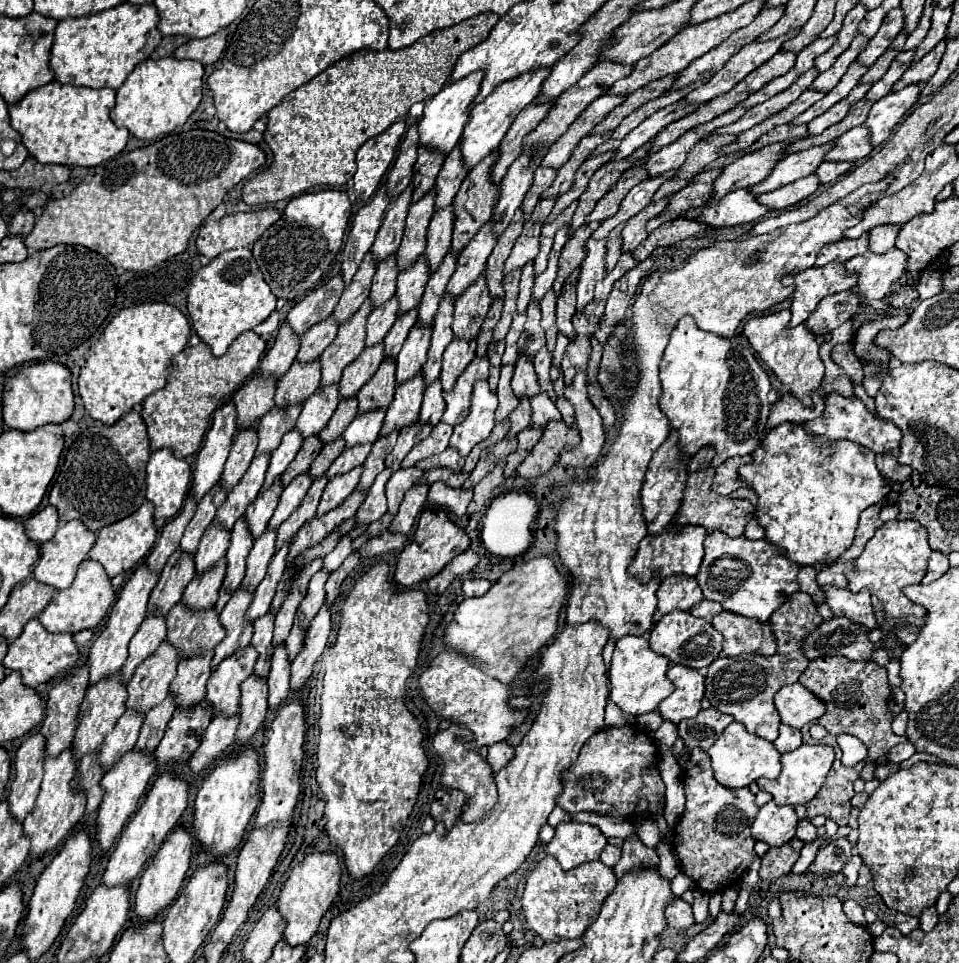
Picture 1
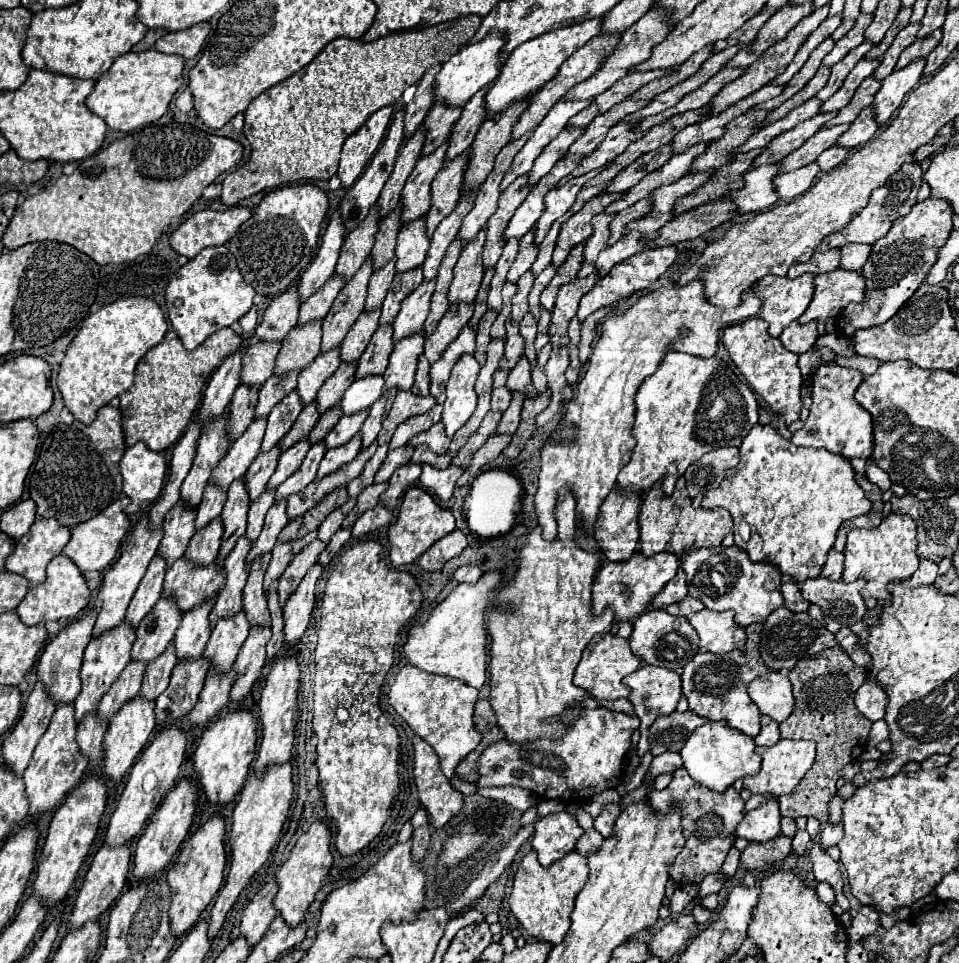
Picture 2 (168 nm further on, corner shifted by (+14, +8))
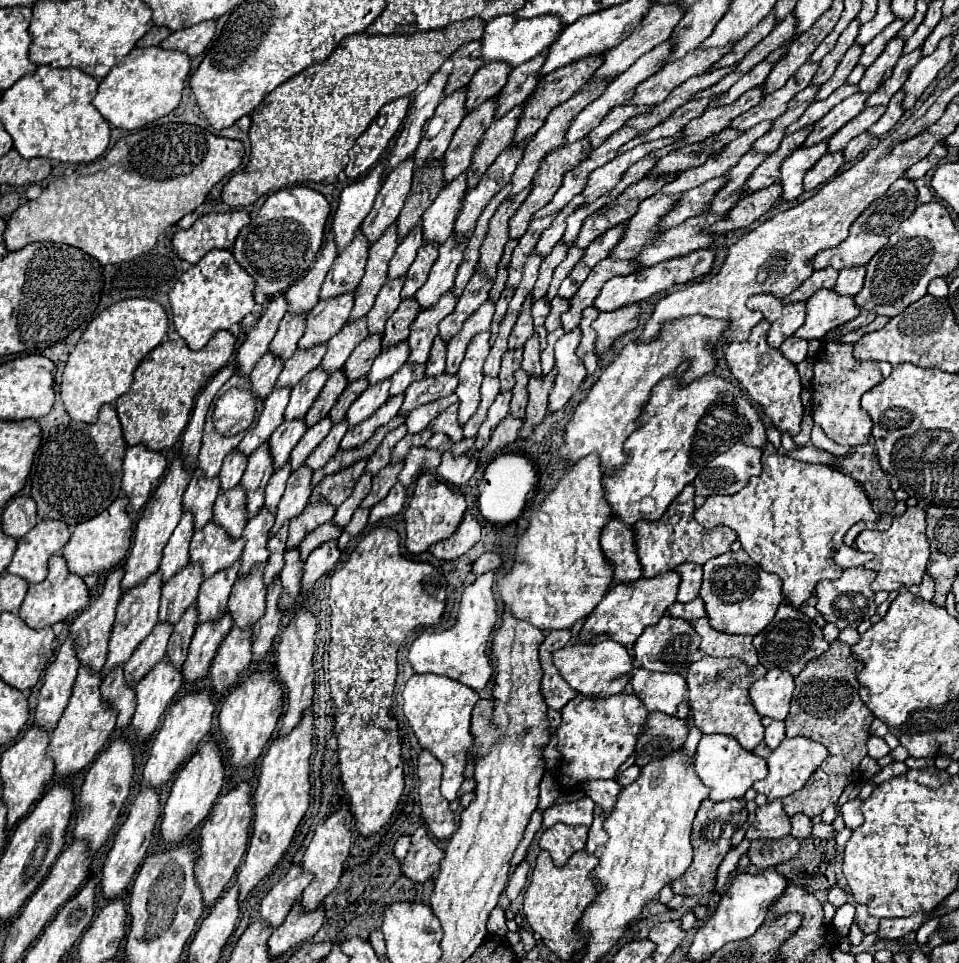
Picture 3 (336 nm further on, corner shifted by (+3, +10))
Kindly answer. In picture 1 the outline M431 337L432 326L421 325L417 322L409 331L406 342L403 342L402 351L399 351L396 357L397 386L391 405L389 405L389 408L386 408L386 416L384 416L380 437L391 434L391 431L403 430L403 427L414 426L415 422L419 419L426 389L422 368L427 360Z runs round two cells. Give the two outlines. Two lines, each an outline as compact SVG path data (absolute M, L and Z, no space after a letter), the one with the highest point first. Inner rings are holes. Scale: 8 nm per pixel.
M415 323L409 331L406 342L403 342L402 351L396 357L396 382L407 382L414 378L427 360L427 352L432 337L432 326Z
M422 370L407 382L397 384L391 405L386 408L380 437L391 434L391 431L403 430L403 427L414 426L420 416L425 389Z

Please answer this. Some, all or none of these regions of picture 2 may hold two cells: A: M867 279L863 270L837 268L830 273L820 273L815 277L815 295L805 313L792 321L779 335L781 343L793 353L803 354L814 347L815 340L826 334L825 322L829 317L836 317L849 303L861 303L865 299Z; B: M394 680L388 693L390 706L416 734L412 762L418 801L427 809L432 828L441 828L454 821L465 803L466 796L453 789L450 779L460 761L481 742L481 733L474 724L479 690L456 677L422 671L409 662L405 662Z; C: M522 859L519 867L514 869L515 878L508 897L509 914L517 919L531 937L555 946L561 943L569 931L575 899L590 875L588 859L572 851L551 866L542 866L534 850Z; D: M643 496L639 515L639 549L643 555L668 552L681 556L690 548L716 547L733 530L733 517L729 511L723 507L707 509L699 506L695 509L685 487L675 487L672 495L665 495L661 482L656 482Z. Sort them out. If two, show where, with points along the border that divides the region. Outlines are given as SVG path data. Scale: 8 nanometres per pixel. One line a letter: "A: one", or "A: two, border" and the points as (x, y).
A: two, border (799, 318), (802, 323), (815, 320), (820, 334)
B: two, border (416, 734), (424, 738), (436, 752), (440, 769), (449, 780)
C: one
D: one

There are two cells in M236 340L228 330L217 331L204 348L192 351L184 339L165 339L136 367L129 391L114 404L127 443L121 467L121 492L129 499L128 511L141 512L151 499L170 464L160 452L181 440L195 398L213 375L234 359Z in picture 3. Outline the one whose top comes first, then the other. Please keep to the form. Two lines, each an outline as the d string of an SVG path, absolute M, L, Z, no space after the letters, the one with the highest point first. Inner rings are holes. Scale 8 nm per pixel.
M222 330L214 333L206 346L198 351L189 349L184 339L181 338L176 341L165 339L161 345L152 349L136 367L129 391L118 397L114 404L127 446L142 444L156 452L174 447L181 440L183 431L186 430L197 395L210 382L213 375L220 371L221 367L225 367L229 361L234 359L236 340L228 330Z
M142 444L127 446L121 467L121 492L129 499L128 511L143 510L169 464L160 452Z

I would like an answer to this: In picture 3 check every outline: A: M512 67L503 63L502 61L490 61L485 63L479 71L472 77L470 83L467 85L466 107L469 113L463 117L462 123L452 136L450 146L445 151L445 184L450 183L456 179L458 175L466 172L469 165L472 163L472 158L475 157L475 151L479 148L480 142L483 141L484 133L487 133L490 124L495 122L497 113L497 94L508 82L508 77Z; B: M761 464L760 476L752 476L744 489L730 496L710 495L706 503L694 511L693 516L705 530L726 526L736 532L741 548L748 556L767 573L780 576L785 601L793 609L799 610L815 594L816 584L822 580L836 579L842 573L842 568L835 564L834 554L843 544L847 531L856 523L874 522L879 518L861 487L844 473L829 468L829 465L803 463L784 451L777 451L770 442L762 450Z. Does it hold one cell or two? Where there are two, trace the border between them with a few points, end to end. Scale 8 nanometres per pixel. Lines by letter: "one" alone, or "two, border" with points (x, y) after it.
A: two, border (496, 96), (488, 98), (469, 111)
B: one

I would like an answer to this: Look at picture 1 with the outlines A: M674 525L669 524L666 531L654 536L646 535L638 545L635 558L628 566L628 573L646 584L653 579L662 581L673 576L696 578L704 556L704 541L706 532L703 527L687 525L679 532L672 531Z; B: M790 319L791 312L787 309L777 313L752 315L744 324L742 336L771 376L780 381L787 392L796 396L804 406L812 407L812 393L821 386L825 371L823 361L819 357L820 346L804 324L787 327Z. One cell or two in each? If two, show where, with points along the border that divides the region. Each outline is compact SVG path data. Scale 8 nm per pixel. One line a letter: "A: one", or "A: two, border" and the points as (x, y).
A: one
B: one

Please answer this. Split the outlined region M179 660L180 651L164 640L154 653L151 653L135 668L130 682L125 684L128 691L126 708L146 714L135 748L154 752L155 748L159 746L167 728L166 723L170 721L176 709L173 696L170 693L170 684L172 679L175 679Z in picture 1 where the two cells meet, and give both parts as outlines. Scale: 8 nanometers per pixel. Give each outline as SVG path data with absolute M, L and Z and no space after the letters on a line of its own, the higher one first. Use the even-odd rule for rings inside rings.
M166 640L162 641L161 645L156 648L156 651L151 653L147 659L135 668L134 675L132 675L130 682L125 684L128 691L126 708L146 714L150 712L153 707L162 704L170 693L170 684L172 679L175 679L179 660L180 651L176 650L176 647L173 647L171 643L166 642Z
M169 693L162 704L146 713L135 748L154 752L165 734L166 723L170 721L175 709L173 696Z

